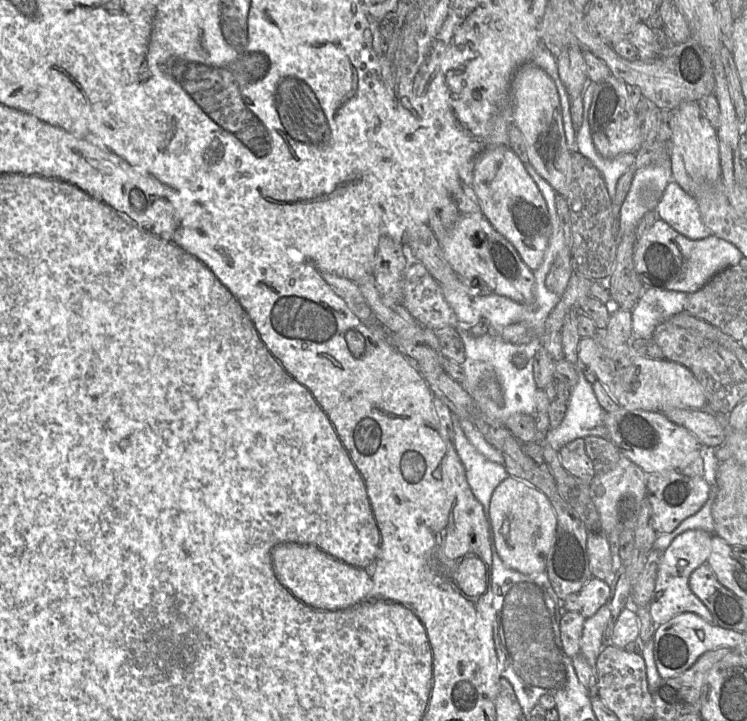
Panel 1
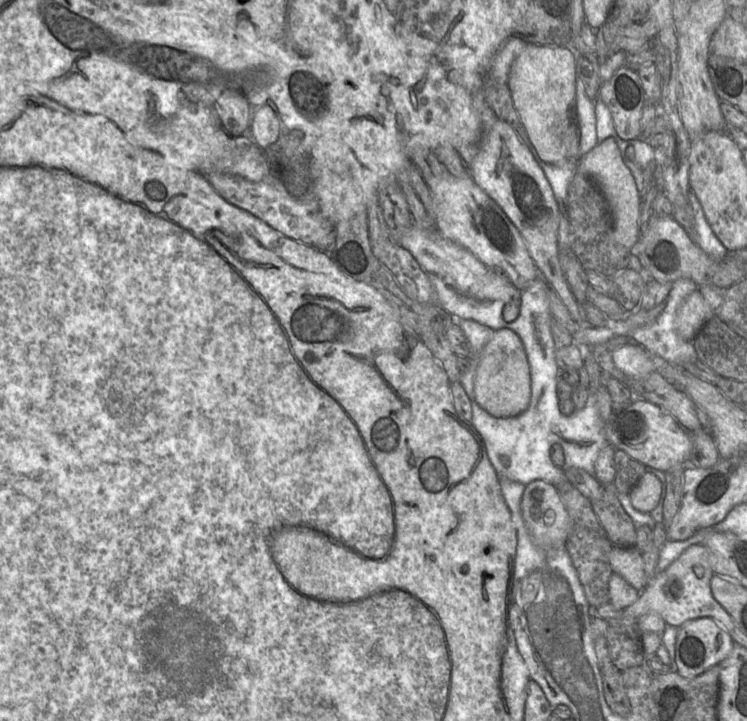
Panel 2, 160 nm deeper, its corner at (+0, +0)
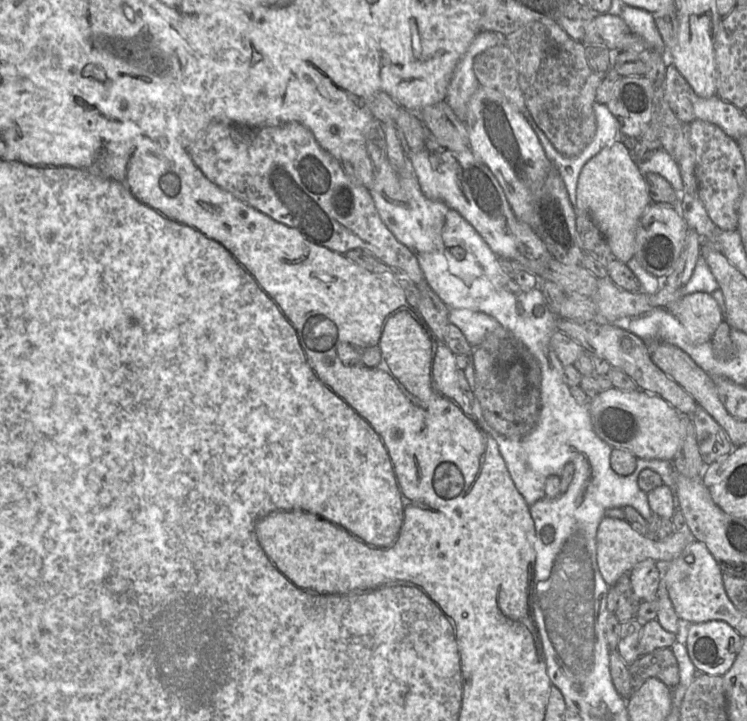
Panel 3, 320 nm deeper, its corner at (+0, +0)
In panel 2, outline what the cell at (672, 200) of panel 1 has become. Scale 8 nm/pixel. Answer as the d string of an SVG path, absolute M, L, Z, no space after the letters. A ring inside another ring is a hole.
M693 192L689 194L689 202L695 215L697 232L696 245L713 260L724 260L730 253L712 231L705 217L703 208Z

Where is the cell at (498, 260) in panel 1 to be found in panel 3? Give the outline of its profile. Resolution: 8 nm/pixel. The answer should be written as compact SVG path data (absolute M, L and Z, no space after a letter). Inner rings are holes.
M429 134L425 148L417 153L408 154L408 158L426 197L443 201L458 211L498 257L515 260L518 220L497 178L470 147L459 152L450 151L439 146Z

